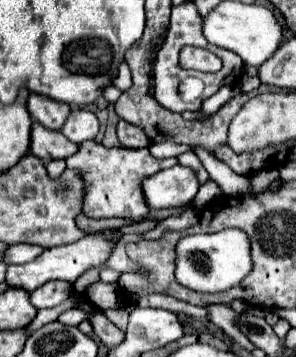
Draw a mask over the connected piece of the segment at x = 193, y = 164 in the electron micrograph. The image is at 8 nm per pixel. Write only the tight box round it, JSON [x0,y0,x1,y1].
[178,152,210,184]

